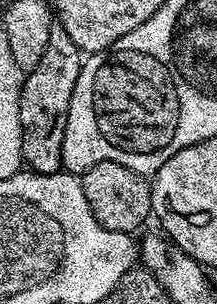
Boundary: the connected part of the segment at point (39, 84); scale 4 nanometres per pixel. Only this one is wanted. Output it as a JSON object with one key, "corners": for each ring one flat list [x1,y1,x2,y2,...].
{"corners":[[53,24,50,40,42,60,27,71,20,93,18,116,22,124,23,165,33,174,59,174,62,170,62,136,66,132,66,116,70,108,70,96,74,96,74,84,82,65,82,51,76,47,66,28]]}

